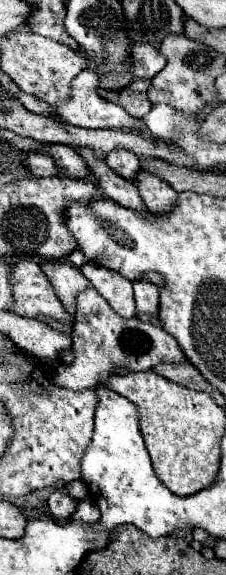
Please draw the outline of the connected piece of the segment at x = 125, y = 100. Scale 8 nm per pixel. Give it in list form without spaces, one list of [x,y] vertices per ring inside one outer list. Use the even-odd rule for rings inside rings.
[[[135,80],[133,84],[129,84],[121,92],[99,90],[99,96],[121,106],[121,108],[125,108],[127,114],[131,114],[135,118],[143,118],[151,110],[151,102],[147,100],[149,84],[151,84],[151,80]]]

